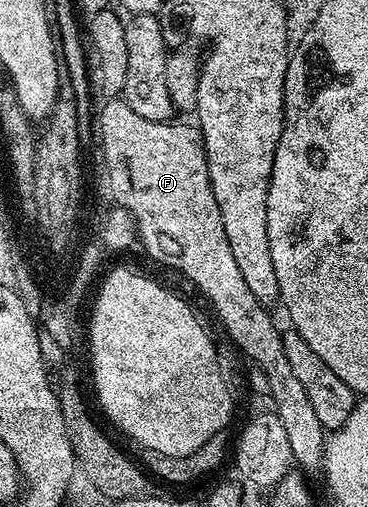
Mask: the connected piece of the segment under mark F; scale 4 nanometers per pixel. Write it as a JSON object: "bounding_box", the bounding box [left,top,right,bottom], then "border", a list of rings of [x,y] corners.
{"bounding_box":[99,98,325,473],"border":[[[111,98],[99,112],[99,140],[104,144],[103,152],[107,156],[115,156],[115,189],[111,196],[114,203],[131,213],[137,229],[137,240],[143,248],[159,264],[168,264],[176,268],[187,280],[192,280],[199,287],[199,292],[211,303],[217,319],[223,323],[227,336],[248,356],[254,367],[265,370],[265,378],[269,378],[269,400],[273,402],[273,411],[281,418],[281,426],[285,426],[285,434],[289,438],[289,450],[293,450],[293,461],[304,468],[302,471],[318,473],[323,467],[323,446],[325,430],[318,420],[313,405],[305,394],[301,382],[289,367],[285,359],[283,332],[271,321],[268,309],[249,290],[245,278],[241,278],[241,269],[233,259],[233,250],[229,250],[229,238],[225,234],[225,222],[221,222],[221,210],[217,206],[217,198],[213,198],[213,186],[207,169],[207,151],[203,149],[203,137],[198,127],[176,122],[153,122],[149,118],[141,118],[141,114],[133,114],[126,100]]]}

